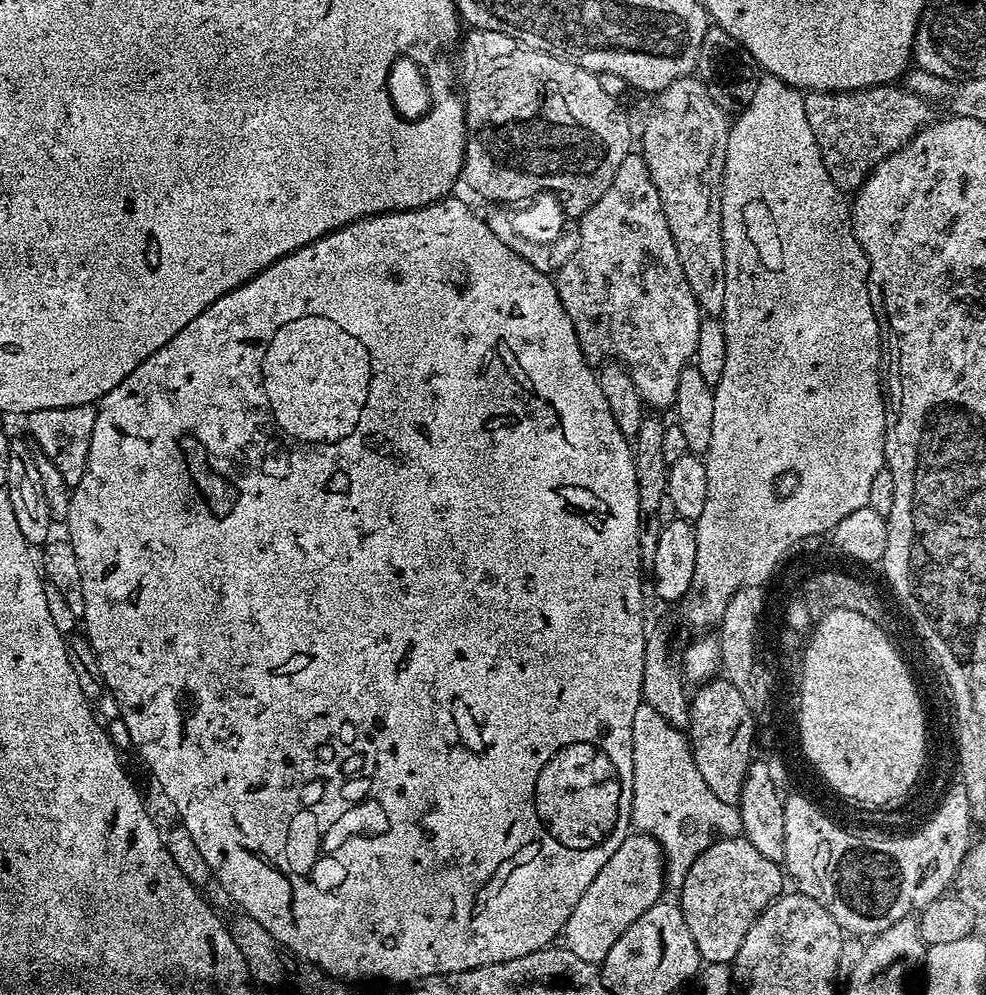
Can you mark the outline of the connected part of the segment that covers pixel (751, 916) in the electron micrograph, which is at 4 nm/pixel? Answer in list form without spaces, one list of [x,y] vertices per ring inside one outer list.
[[[743,835],[718,838],[706,851],[696,859],[690,868],[684,884],[678,889],[678,903],[686,918],[690,938],[698,946],[700,958],[704,964],[731,965],[736,959],[738,950],[756,919],[766,911],[769,904],[785,891],[786,886],[778,886],[776,876],[760,876],[752,872],[752,852],[755,850],[750,841]]]

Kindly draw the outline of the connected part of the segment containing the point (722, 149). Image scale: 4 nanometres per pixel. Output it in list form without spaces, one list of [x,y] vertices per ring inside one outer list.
[[[684,76],[666,86],[651,97],[652,109],[644,120],[644,133],[639,133],[638,148],[650,170],[650,178],[658,190],[662,210],[670,226],[670,234],[676,243],[678,258],[690,282],[690,290],[698,302],[701,313],[708,318],[721,315],[726,306],[726,274],[724,273],[724,247],[722,246],[722,222],[718,193],[724,178],[724,159],[728,145],[729,117],[725,109],[716,103],[699,78]]]

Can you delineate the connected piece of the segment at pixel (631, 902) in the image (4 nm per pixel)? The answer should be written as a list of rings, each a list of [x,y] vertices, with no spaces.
[[[645,832],[630,834],[614,850],[614,854],[606,861],[606,866],[598,870],[598,874],[592,876],[590,886],[578,898],[578,906],[570,914],[570,918],[564,923],[562,933],[563,943],[582,962],[590,962],[599,965],[610,954],[610,946],[630,930],[630,926],[650,906],[661,903],[660,896],[666,892],[666,861],[664,849],[652,836]]]

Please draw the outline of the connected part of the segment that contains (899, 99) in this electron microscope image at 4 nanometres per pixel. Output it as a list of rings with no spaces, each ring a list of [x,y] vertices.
[[[876,85],[854,91],[808,92],[804,110],[810,130],[818,142],[827,173],[841,191],[850,192],[862,185],[882,149],[883,155],[896,152],[924,125],[931,123],[931,105],[913,92],[895,85]]]

